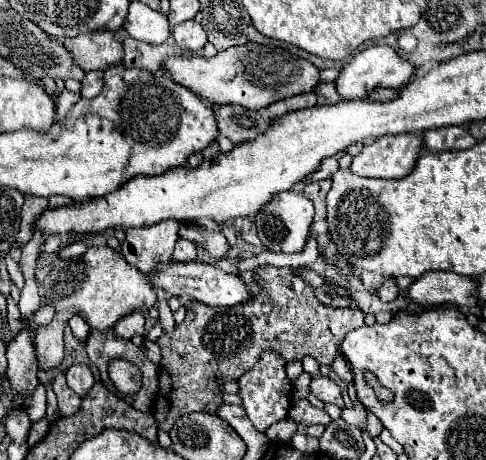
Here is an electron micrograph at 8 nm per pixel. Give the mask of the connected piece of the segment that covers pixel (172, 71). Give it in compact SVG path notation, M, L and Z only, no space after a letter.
M257 43L235 45L219 51L215 57L181 55L163 61L163 71L177 85L191 89L197 97L209 101L209 105L241 105L245 109L261 109L291 95L315 91L319 83L319 71L307 59L279 47L265 47Z

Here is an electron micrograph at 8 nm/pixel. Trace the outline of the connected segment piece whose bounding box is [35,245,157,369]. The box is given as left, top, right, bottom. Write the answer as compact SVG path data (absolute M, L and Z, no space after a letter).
M91 245L83 255L63 259L51 269L49 277L45 279L45 301L55 307L55 317L51 319L49 325L39 327L35 343L41 367L51 369L57 367L63 359L61 329L67 327L73 315L83 317L83 321L93 331L107 331L121 317L133 311L147 313L155 305L157 293L149 285L149 281L145 281L145 275L137 267L129 265L119 251L107 245Z

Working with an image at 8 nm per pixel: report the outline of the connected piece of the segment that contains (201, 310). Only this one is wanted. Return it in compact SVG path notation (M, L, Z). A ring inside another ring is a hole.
M261 265L253 271L261 293L253 295L253 299L217 309L195 301L187 309L183 323L179 323L173 333L157 339L163 359L153 415L159 429L169 431L177 417L185 413L215 413L217 405L223 403L221 387L215 377L223 375L225 381L237 381L245 369L253 367L253 361L257 361L265 349L281 353L285 361L313 355L325 365L331 365L333 359L341 355L341 343L347 331L361 327L365 317L351 307L333 309L323 305L315 297L315 289L297 275L301 271L303 267Z

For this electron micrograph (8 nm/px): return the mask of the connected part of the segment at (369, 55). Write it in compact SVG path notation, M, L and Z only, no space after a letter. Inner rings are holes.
M373 45L361 53L357 53L351 63L347 63L345 67L341 67L339 77L335 79L335 89L341 95L341 99L367 99L367 95L373 89L379 87L395 87L401 89L403 85L409 83L409 77L415 75L415 67L401 59L395 49L387 47L387 45Z

